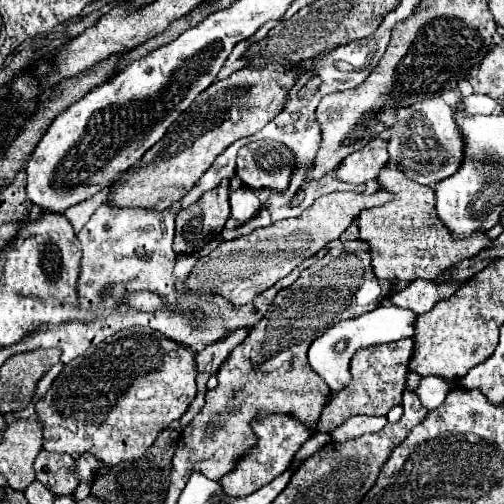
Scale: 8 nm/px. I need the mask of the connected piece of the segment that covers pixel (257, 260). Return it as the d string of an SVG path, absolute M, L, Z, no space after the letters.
M332 192L320 196L298 218L286 218L266 228L256 228L246 236L220 242L206 256L200 256L196 260L196 266L192 268L184 284L186 288L190 288L190 292L218 294L226 298L234 308L248 304L262 290L278 282L278 278L284 278L306 258L322 250L330 240L336 240L364 208L378 206L388 200L390 194L386 192L376 192L372 196L362 196L356 192Z

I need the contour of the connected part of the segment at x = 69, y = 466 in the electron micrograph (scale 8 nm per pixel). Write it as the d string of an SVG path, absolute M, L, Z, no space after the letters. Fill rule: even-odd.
M40 450L34 462L34 470L36 470L36 480L48 486L56 496L66 496L78 486L74 478L74 458L70 454Z

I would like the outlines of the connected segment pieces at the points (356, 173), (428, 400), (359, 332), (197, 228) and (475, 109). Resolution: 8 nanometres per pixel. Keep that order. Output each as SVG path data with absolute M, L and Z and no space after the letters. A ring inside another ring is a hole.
M374 138L370 140L362 150L356 150L348 154L340 166L334 170L334 176L340 182L350 182L350 184L362 184L368 180L374 180L378 170L388 164L388 154L386 154L386 140L384 138Z
M424 376L420 380L416 394L418 394L424 408L438 408L444 402L444 398L448 396L450 390L452 390L452 384L446 378Z
M378 306L372 312L366 312L362 316L342 320L336 326L332 326L326 334L316 338L308 350L308 362L310 368L330 386L332 392L342 390L350 382L350 360L358 350L364 350L374 344L384 344L384 342L398 342L404 338L412 338L414 330L414 318L416 314L406 308L396 308L396 306Z
M224 178L214 190L204 192L200 200L176 216L174 252L190 254L200 250L200 240L208 232L220 232L230 216L230 182Z
M468 96L466 98L466 108L470 110L470 114L494 114L494 110L498 108L498 102L490 96Z

